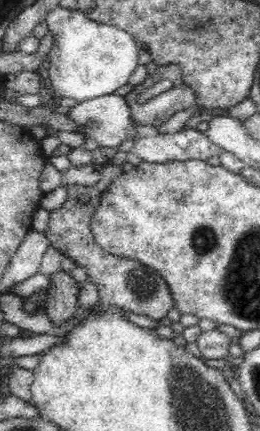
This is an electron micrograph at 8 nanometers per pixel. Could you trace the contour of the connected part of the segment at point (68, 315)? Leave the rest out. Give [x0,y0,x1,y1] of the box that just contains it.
[46,271,80,327]

